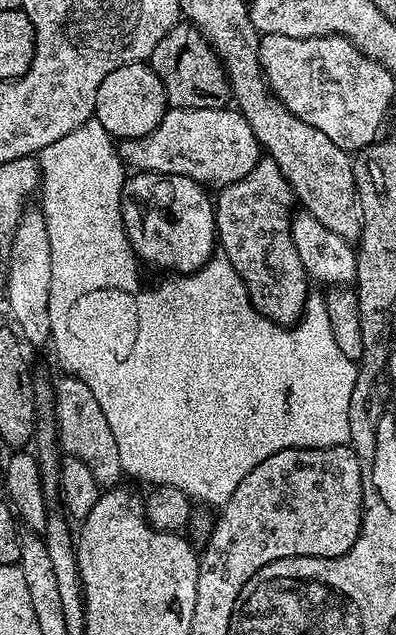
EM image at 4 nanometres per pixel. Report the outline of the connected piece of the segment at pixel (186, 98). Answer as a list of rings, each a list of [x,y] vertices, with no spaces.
[[[181,21],[176,24],[158,45],[150,60],[152,72],[159,77],[164,86],[167,102],[172,107],[186,109],[214,109],[225,106],[224,98],[230,95],[228,77],[224,73],[224,64],[220,62],[215,51],[195,27]]]

